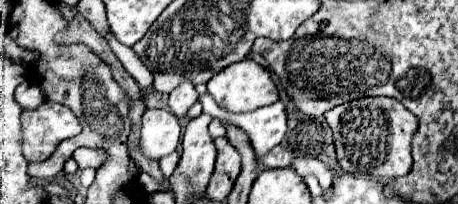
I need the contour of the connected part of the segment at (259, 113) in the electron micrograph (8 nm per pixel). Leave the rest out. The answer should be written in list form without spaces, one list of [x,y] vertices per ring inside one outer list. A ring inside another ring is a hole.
[[[208,93],[200,95],[198,101],[202,103],[202,109],[206,113],[210,113],[212,117],[244,129],[248,133],[254,153],[258,157],[268,153],[272,147],[276,147],[286,133],[288,113],[286,113],[286,105],[282,101],[260,107],[256,111],[248,111],[248,113],[228,113],[224,109],[216,107],[216,101]]]

